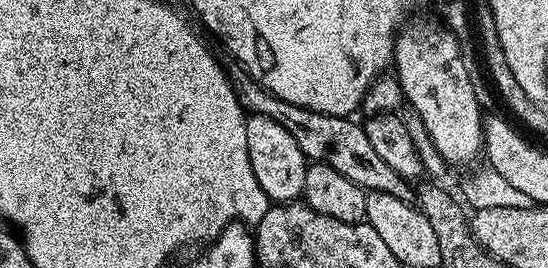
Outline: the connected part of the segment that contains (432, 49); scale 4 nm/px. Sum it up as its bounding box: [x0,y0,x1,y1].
[394,20,482,166]

